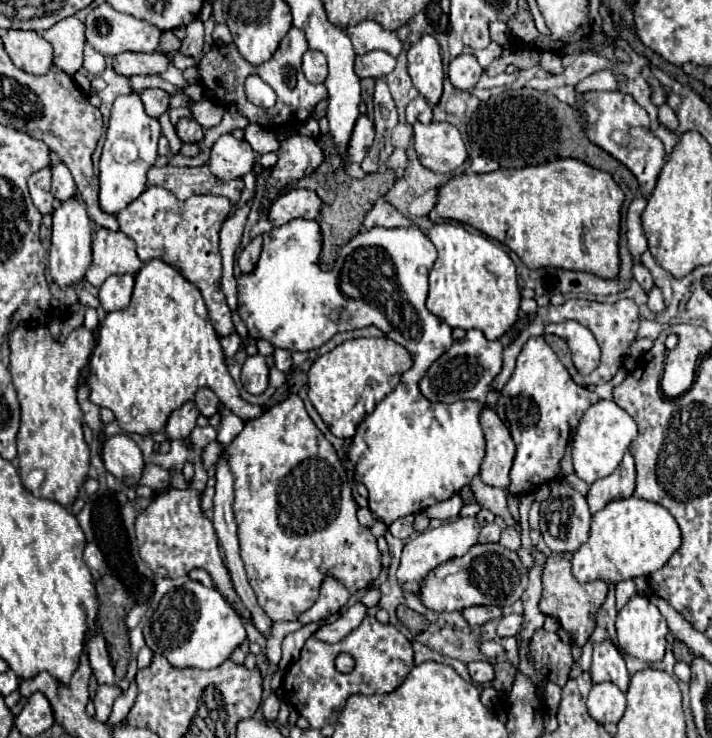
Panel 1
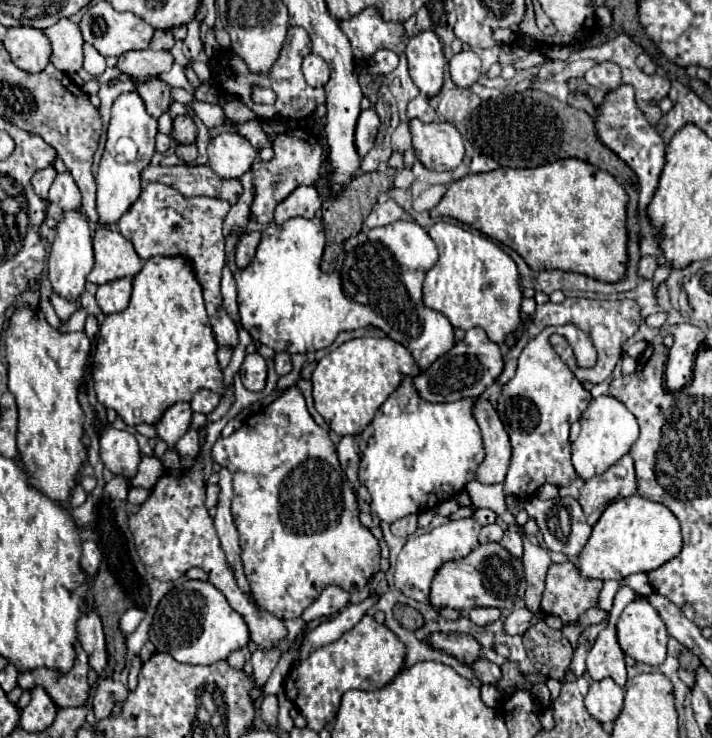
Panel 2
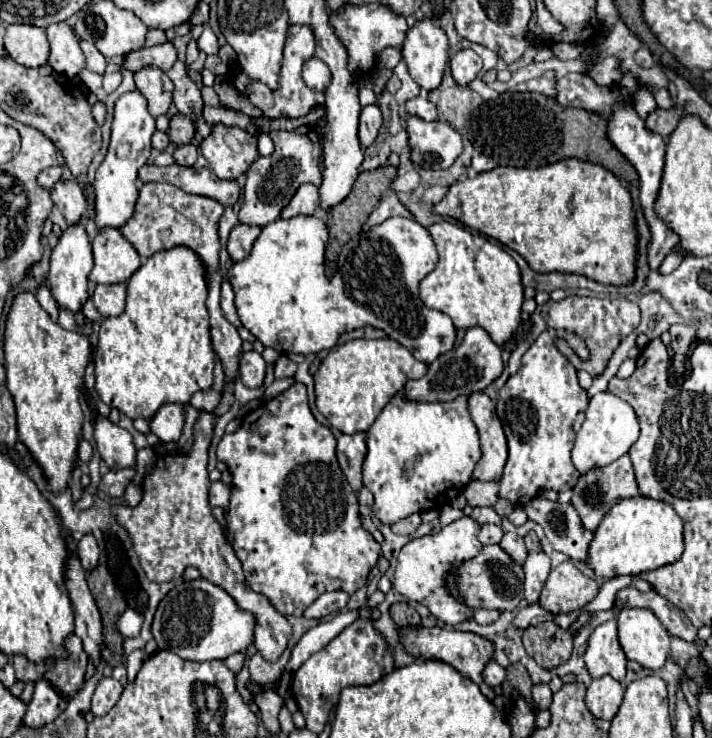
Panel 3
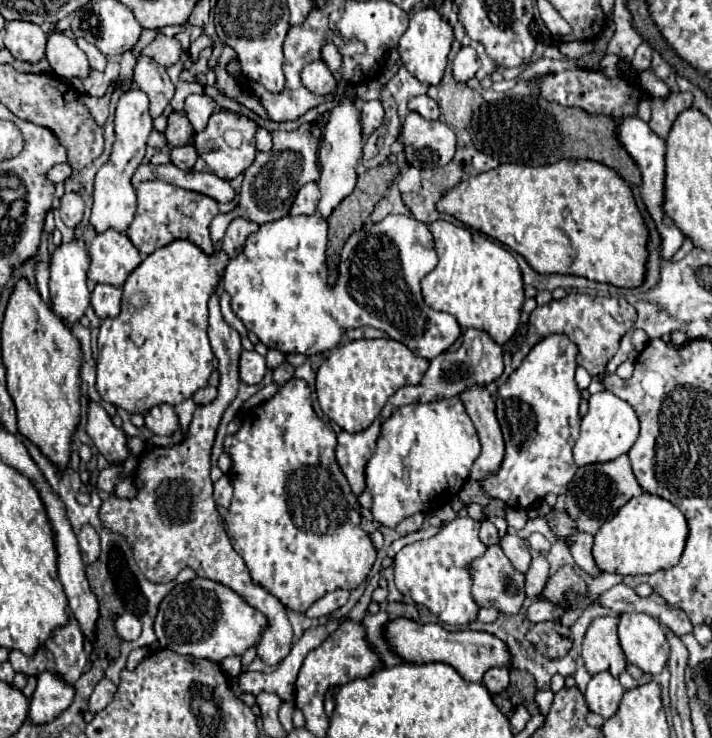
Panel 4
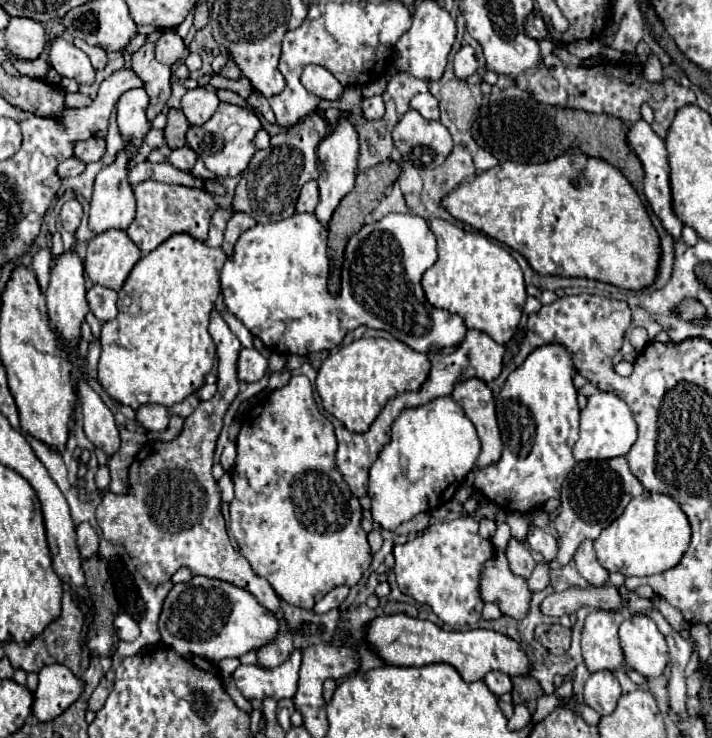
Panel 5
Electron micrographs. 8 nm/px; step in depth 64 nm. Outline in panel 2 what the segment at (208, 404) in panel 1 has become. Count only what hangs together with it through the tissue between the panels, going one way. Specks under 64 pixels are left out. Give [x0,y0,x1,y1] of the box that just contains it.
[190,390,220,414]

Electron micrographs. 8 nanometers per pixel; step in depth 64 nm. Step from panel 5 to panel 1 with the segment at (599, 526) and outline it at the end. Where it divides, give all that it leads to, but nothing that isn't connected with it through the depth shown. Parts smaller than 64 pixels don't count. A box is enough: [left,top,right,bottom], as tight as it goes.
[586,452,636,514]

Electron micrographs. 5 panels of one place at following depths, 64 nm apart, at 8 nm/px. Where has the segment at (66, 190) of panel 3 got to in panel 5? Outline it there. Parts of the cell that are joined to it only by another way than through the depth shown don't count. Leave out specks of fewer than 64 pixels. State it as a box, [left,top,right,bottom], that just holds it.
[60,198,84,234]

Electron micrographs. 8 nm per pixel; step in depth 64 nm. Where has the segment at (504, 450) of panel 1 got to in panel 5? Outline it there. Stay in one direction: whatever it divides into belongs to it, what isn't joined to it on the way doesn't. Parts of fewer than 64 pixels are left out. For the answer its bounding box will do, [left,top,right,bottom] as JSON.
[452,378,502,470]

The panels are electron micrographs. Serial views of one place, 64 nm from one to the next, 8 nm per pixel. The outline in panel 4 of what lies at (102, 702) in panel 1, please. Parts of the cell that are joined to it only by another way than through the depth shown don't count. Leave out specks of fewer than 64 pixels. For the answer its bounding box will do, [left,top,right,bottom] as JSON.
[90,678,116,714]

